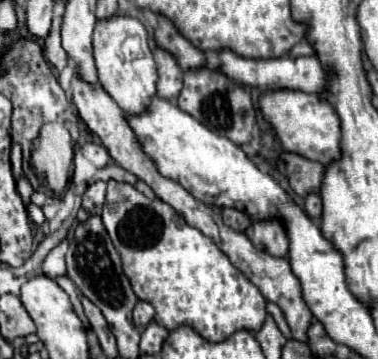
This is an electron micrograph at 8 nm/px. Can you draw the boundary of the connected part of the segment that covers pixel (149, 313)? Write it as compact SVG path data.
M139 301L139 303L135 305L135 311L133 311L133 323L135 323L135 327L137 327L139 333L145 331L145 327L147 327L149 321L153 319L153 315L155 315L155 309L153 309L149 303Z

